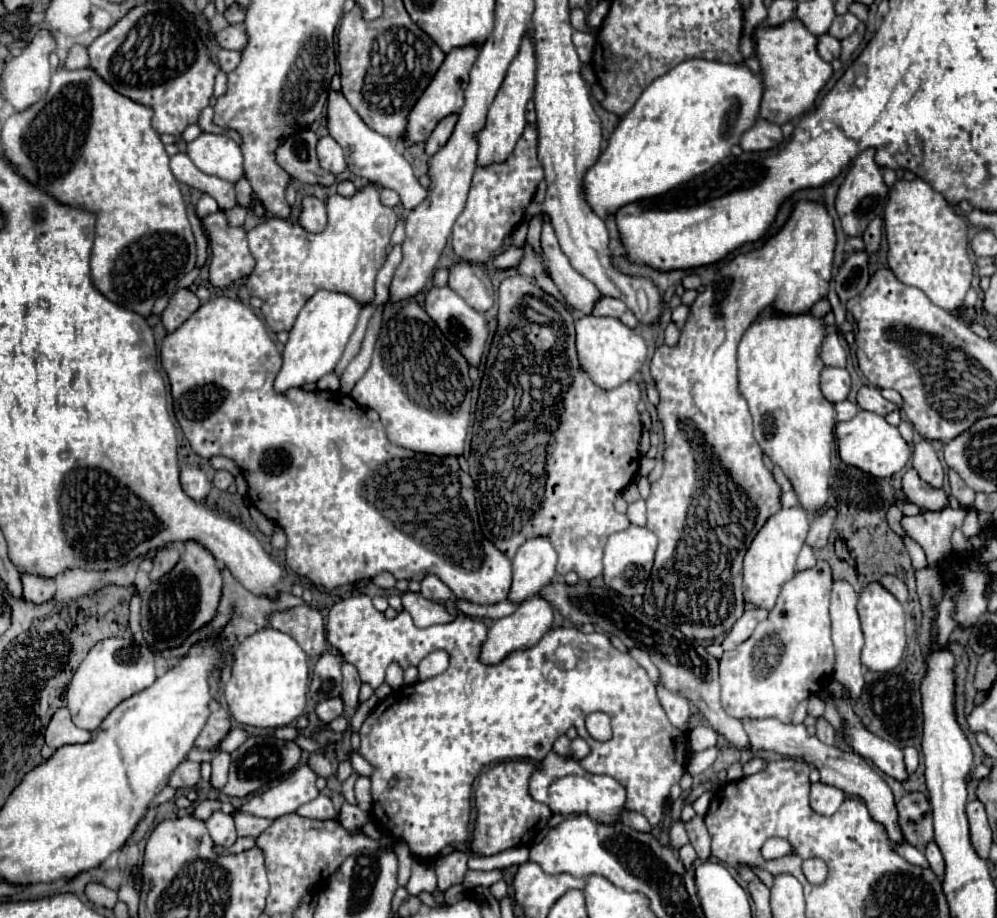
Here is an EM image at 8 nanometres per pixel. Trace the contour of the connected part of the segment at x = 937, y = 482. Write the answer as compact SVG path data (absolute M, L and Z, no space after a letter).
M922 440L920 444L916 444L912 464L914 464L914 470L918 472L918 476L926 484L930 484L932 488L942 488L942 482L944 482L942 462L938 460L938 456L936 456L934 448L930 446L930 442Z

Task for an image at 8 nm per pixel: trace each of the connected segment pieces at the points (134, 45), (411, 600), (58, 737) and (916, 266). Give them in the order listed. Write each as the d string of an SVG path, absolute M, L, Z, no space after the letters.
M146 2L132 8L118 24L100 34L88 46L88 68L92 68L104 82L108 82L118 94L132 98L134 102L154 110L152 126L158 134L180 136L186 126L196 124L198 114L208 106L208 100L214 92L214 76L218 66L210 60L204 40L198 30L192 30L192 16L176 4L170 2Z
M414 592L402 596L402 606L412 614L412 620L418 628L428 628L432 624L448 624L456 618L456 614L450 612L446 604L426 600L422 594Z
M66 708L56 710L56 714L52 716L48 728L46 728L46 744L50 748L60 748L66 744L84 744L88 742L92 736L88 730L78 728L72 720L70 720L70 712Z
M920 178L912 182L898 180L888 194L888 204L884 210L884 228L888 238L888 266L896 274L896 278L906 286L920 288L936 306L942 306L944 310L958 308L972 282L972 262L968 258L966 222L952 210L944 196L932 190Z

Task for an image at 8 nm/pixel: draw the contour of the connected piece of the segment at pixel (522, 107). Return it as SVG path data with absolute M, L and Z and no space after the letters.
M526 34L522 38L520 44L520 52L516 54L516 58L512 60L506 78L488 110L488 120L482 132L478 132L478 164L480 166L488 166L492 162L504 162L510 152L514 150L518 138L524 132L526 126L526 104L534 94L534 76L536 76L536 56L534 56L534 44L530 40L530 36Z

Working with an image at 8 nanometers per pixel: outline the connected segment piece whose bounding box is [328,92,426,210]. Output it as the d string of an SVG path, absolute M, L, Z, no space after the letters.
M330 92L330 98L328 98L328 132L344 148L348 168L354 174L358 174L378 186L396 190L400 194L400 200L406 210L416 208L426 198L426 188L422 188L418 184L418 180L412 172L412 166L402 156L402 150L394 142L384 138L382 134L376 134L372 128L368 128L340 92Z

